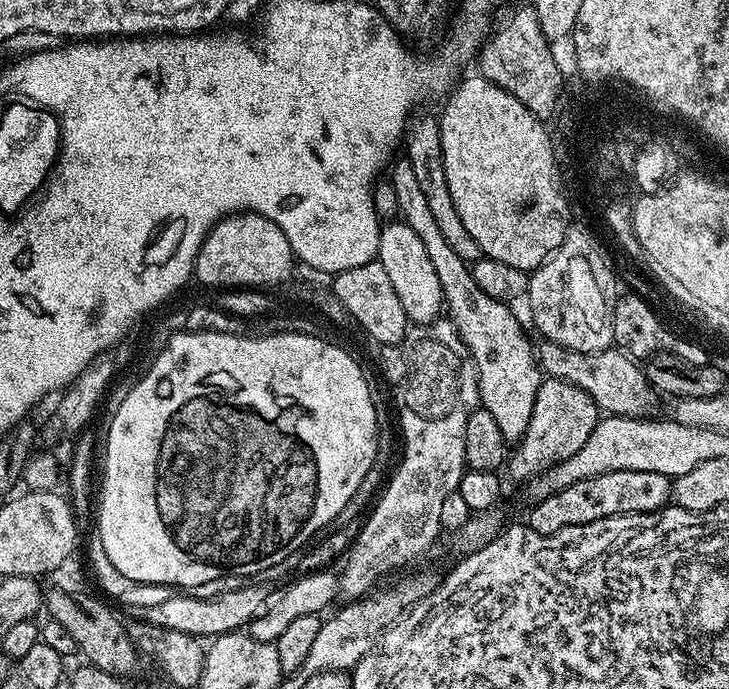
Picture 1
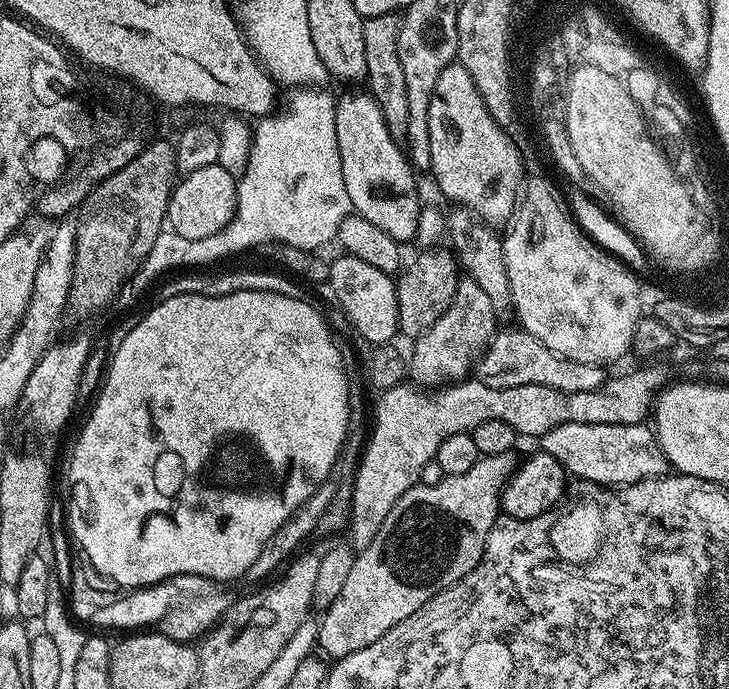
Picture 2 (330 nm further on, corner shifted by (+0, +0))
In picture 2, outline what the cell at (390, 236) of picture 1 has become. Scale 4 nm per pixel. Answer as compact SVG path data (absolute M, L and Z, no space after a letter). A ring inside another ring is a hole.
M361 90L361 92L352 92L349 96L343 97L341 95L336 101L336 133L338 134L338 154L342 158L342 178L346 182L346 194L350 194L350 202L352 203L355 215L366 218L366 222L370 222L378 230L386 230L386 234L390 234L390 238L394 238L398 242L405 242L404 240L409 240L409 242L415 241L416 226L422 207L421 201L416 201L420 196L419 190L416 189L416 179L418 179L418 176L412 165L408 163L405 149L393 138L390 130L386 130L386 122L382 118L382 110L378 106L376 99L364 90Z

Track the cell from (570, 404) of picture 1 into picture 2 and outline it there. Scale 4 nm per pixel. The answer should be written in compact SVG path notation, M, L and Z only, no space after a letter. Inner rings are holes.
M515 451L493 456L481 456L466 474L445 476L434 486L417 484L415 488L406 490L394 506L390 506L390 514L386 514L386 522L378 526L378 534L366 547L356 552L354 566L350 566L350 574L342 585L342 594L334 598L334 602L319 617L320 633L318 648L325 652L325 657L332 656L333 661L354 654L354 650L362 650L370 646L370 642L378 642L386 630L398 626L398 622L423 613L424 608L439 592L447 588L455 589L466 574L470 574L478 566L484 553L484 547L492 529L497 527L501 519L502 509L500 496L504 493L504 483L518 467L518 456Z

